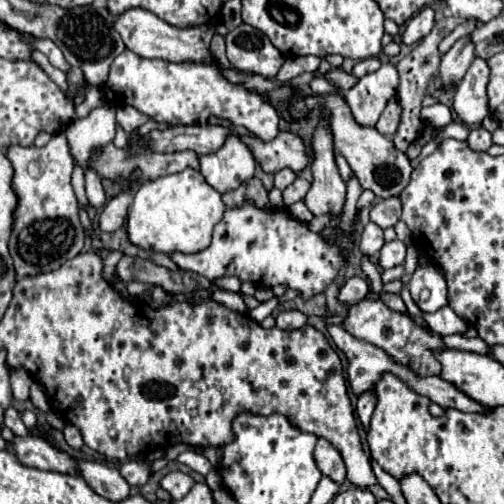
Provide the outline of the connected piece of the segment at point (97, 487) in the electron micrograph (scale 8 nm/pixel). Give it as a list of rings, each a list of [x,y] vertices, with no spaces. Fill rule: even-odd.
[[[78,461],[76,463],[80,469],[80,475],[84,481],[102,497],[110,501],[122,501],[130,495],[130,485],[128,481],[120,475],[118,469],[106,467],[94,461]]]

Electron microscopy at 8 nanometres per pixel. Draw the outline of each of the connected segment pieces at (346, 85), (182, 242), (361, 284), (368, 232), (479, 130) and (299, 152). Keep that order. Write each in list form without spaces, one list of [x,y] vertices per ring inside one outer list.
[[[330,69],[330,73],[326,75],[326,79],[330,79],[336,87],[340,87],[344,91],[348,91],[356,83],[356,77],[352,77],[350,73],[346,73],[342,69]]]
[[[184,169],[174,175],[144,181],[128,209],[128,237],[134,245],[158,253],[198,253],[210,245],[212,229],[222,219],[226,205],[200,171]]]
[[[350,277],[344,287],[338,293],[338,301],[344,305],[356,305],[358,301],[362,301],[368,295],[368,285],[362,277]]]
[[[370,221],[370,223],[364,227],[362,235],[360,235],[360,251],[362,251],[364,255],[366,255],[366,253],[374,255],[374,253],[378,253],[378,251],[382,249],[382,245],[384,245],[382,229],[380,229],[376,223]]]
[[[474,127],[468,137],[468,145],[474,151],[488,151],[492,145],[492,135],[484,127]]]
[[[288,131],[278,133],[278,137],[270,143],[252,137],[242,137],[242,141],[252,149],[256,161],[262,165],[266,173],[276,173],[284,167],[290,167],[292,171],[300,171],[310,161],[302,139]]]

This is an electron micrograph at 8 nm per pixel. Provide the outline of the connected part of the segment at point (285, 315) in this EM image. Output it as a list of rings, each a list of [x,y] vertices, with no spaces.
[[[282,311],[278,317],[276,317],[276,327],[280,329],[286,329],[286,331],[294,331],[294,329],[300,329],[304,327],[308,321],[308,317],[302,313],[302,311]]]

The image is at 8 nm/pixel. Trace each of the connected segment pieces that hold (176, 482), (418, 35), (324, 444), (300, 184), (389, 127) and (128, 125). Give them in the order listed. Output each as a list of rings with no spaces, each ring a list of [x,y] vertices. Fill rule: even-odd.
[[[170,471],[162,479],[162,487],[172,495],[172,499],[182,499],[194,485],[194,479],[182,471]]]
[[[424,7],[418,15],[414,15],[408,25],[406,31],[402,35],[402,43],[412,45],[416,41],[420,41],[422,37],[426,37],[434,27],[434,9],[432,7]]]
[[[320,437],[316,443],[314,459],[316,459],[320,471],[326,477],[330,477],[332,481],[342,483],[346,479],[346,469],[344,469],[344,461],[342,461],[340,451],[330,441],[326,441],[324,437]]]
[[[296,179],[290,187],[286,187],[286,189],[282,191],[284,205],[290,207],[290,205],[294,205],[296,201],[302,201],[304,195],[308,193],[308,189],[310,189],[310,183],[308,183],[306,179]]]
[[[394,95],[394,97],[390,97],[384,113],[380,115],[376,129],[378,129],[378,133],[392,137],[396,133],[398,125],[400,125],[400,101],[396,101],[396,95]]]
[[[118,107],[116,119],[118,119],[118,125],[120,125],[124,131],[134,131],[134,129],[138,129],[140,125],[144,125],[150,117],[144,117],[144,113],[136,111],[134,107]]]

